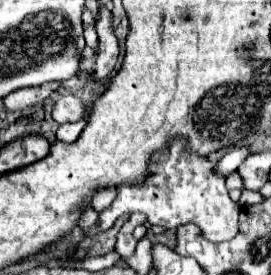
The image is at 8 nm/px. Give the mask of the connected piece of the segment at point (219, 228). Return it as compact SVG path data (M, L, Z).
M177 140L171 148L153 154L145 184L133 188L125 188L125 186L117 188L119 190L117 198L105 212L99 214L99 226L89 234L97 234L111 228L113 222L123 214L143 212L151 226L195 224L201 228L203 236L209 242L231 240L239 232L237 216L241 206L229 198L225 188L225 178L217 176L213 168L215 164L211 164L207 158L201 158L197 154L189 154L185 142Z

